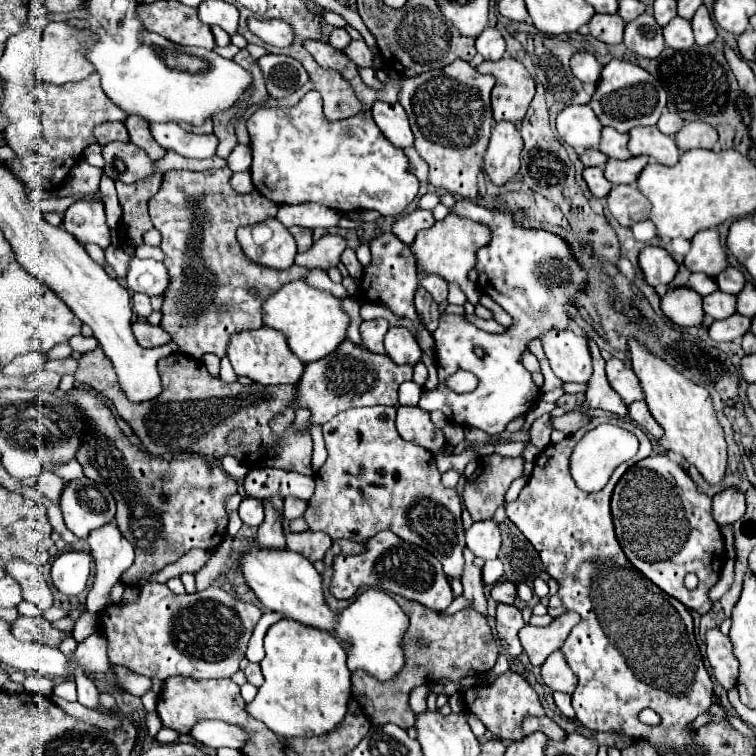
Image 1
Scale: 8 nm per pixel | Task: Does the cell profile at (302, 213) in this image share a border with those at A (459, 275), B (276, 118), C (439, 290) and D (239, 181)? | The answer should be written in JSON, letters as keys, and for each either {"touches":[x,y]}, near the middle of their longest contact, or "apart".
{"A":"apart","B":{"touches":[313,202]},"C":"apart","D":"apart"}

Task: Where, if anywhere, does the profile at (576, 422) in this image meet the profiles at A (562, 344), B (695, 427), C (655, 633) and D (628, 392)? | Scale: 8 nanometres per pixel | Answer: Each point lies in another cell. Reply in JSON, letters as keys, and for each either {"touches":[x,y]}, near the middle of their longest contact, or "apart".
{"A":"apart","B":"apart","C":{"touches":[580,428]},"D":"apart"}

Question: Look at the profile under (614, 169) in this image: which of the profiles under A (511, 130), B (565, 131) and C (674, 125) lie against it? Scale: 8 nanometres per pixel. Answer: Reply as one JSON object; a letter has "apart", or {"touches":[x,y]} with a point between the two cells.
{"A":"apart","B":"apart","C":"apart"}

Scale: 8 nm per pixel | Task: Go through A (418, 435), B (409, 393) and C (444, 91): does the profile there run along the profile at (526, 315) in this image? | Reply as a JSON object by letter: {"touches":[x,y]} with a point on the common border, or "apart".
{"A":{"touches":[423,409]},"B":{"touches":[420,397]},"C":{"touches":[467,198]}}

